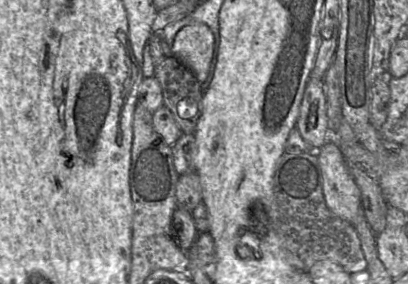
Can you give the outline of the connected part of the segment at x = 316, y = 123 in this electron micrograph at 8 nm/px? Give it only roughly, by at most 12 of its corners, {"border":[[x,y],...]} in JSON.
{"border":[[323,80],[307,81],[296,127],[314,151],[325,143]]}

